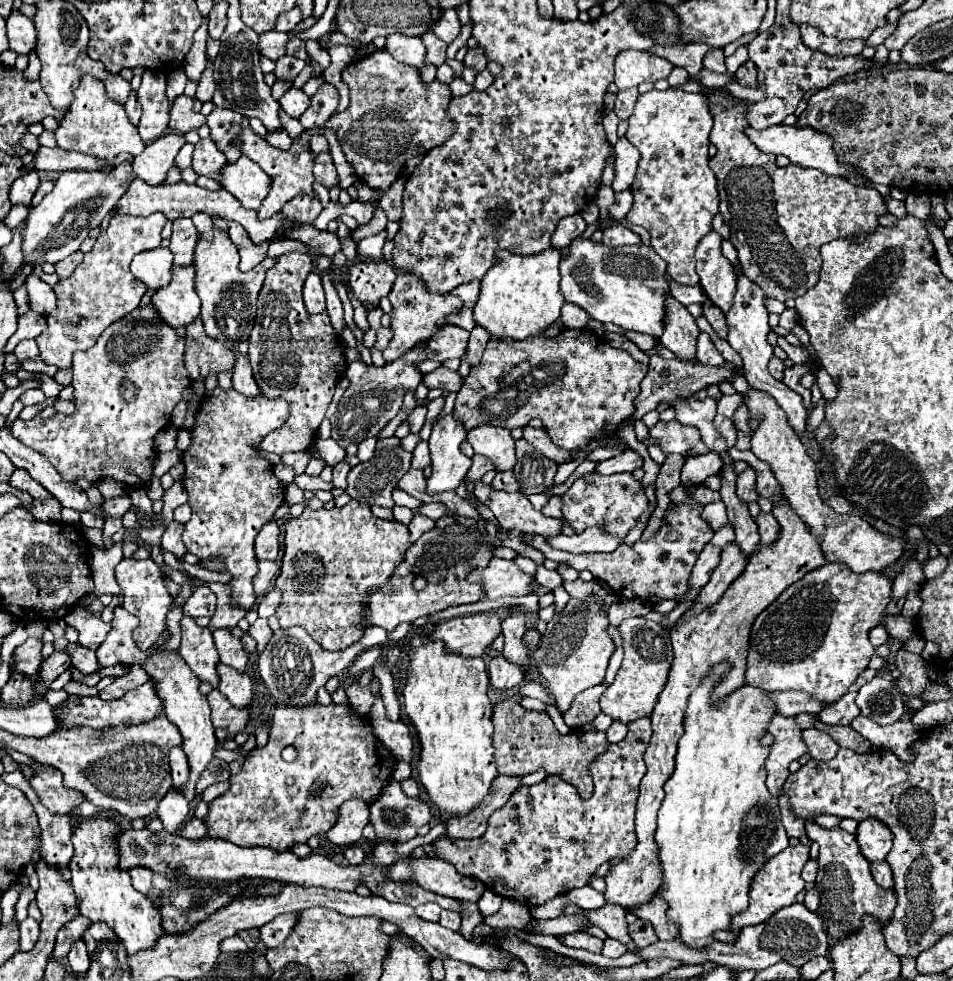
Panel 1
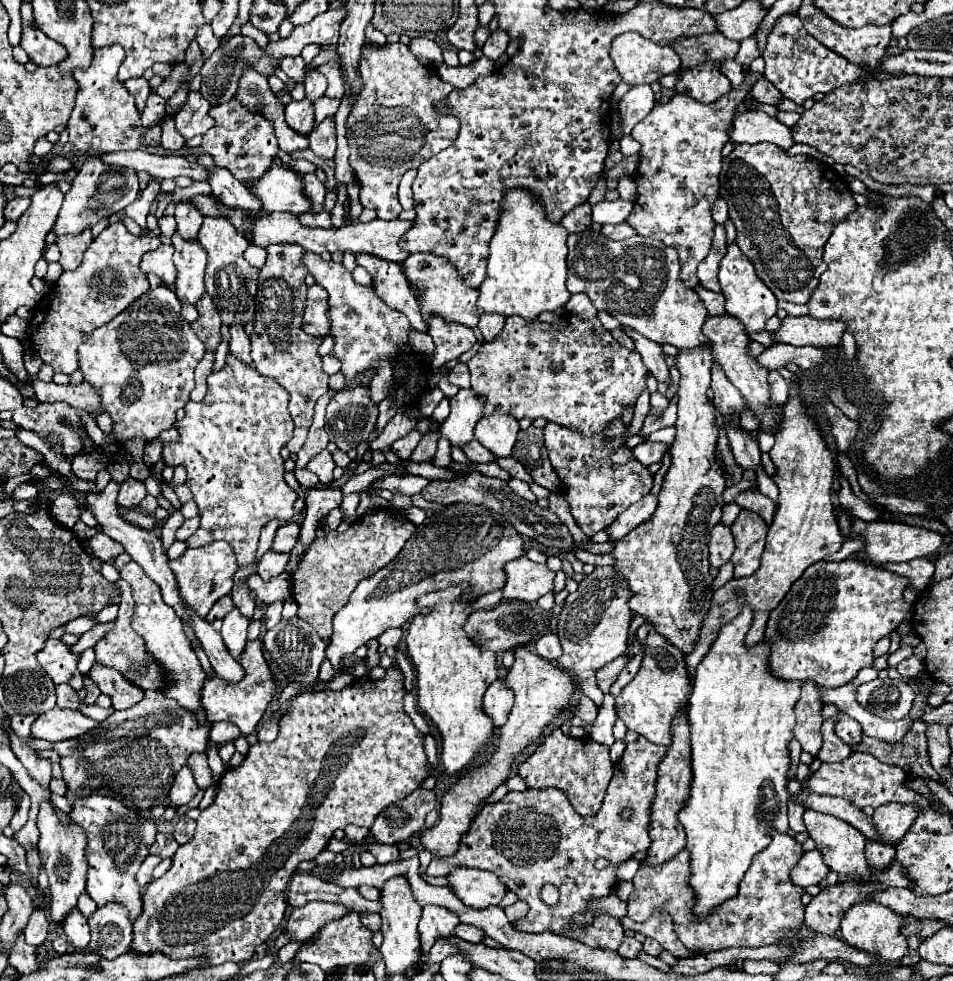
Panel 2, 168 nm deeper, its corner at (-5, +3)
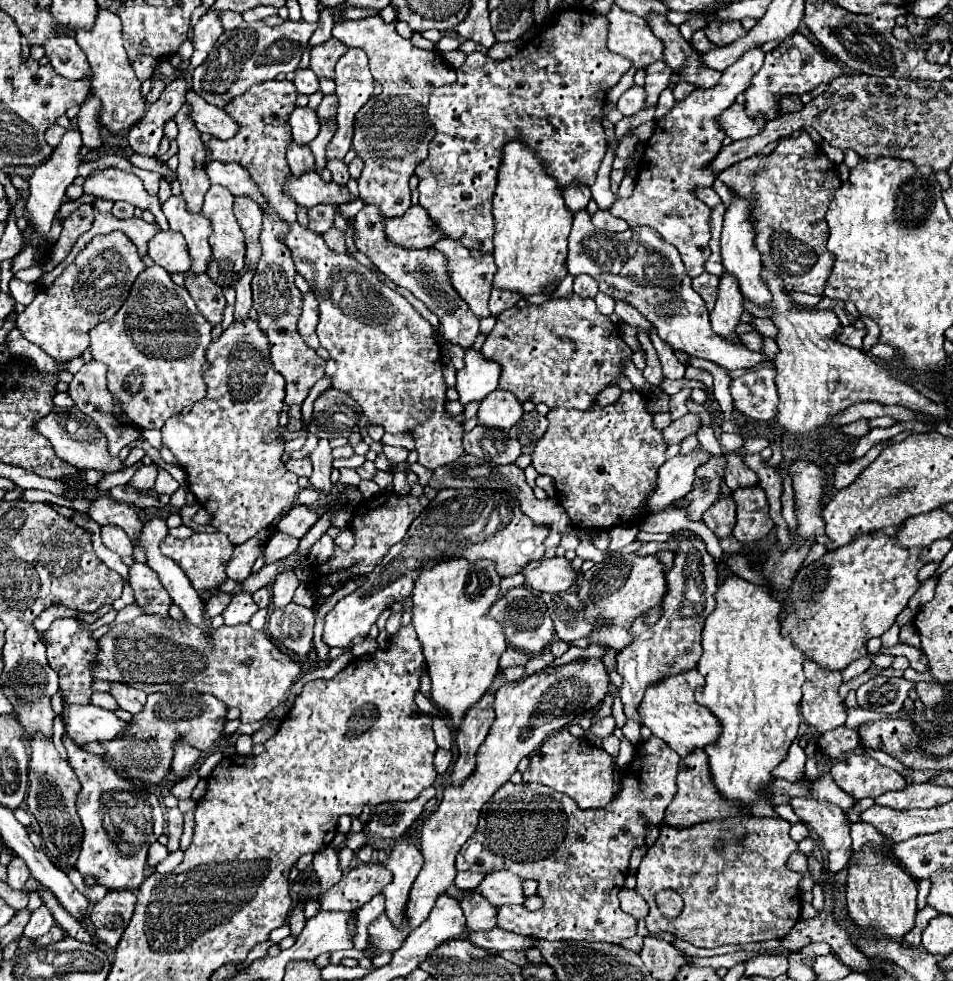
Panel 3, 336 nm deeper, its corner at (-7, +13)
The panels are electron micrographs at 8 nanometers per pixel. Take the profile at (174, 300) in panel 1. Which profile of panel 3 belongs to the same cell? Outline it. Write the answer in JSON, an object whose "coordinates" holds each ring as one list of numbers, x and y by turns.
{"coordinates":[[170,197,162,205,162,211,170,223,170,229,176,233,182,233,186,239,188,253,192,259,190,273,194,273,194,275,206,273,206,265,212,257,212,249,208,245,212,227,210,227,208,217,204,217,202,213,198,213,198,215,188,213,182,197]]}

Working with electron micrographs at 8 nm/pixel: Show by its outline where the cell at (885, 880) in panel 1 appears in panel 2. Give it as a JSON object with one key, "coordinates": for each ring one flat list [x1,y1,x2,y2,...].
{"coordinates":[[866,841,864,855,866,855,868,865,872,865,872,867,886,867,886,863,892,863,896,851,894,851,894,847,886,847,884,843]]}

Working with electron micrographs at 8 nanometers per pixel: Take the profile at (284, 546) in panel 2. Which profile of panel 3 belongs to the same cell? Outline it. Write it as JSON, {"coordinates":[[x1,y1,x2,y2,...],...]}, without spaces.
{"coordinates":[[294,505,276,525,276,529,280,533,286,533,286,535,292,535,296,539,302,539,308,529,316,523,318,519,318,513,306,505]]}

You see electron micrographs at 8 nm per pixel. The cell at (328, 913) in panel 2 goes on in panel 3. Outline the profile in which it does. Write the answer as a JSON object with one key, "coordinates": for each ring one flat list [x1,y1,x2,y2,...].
{"coordinates":[[382,863,362,865,344,873,342,881,330,887,324,895,318,897,320,911,340,911,350,913,368,903,376,893,380,893,392,875]]}

